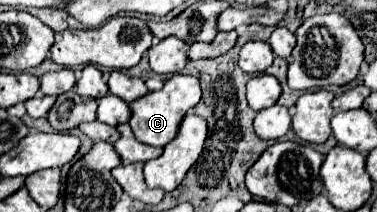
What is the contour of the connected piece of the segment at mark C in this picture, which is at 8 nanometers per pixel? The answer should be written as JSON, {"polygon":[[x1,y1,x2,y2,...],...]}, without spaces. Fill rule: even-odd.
{"polygon":[[180,73,172,75,172,79,166,81,164,89,148,93,148,95,130,103,130,109,132,109,130,125,132,125,132,131,134,131,136,139,140,143,152,145,152,147,168,145,178,135,178,127,180,127,180,121,184,119,186,111,192,109,198,101,200,101,198,79,192,77,192,75,180,75]]}

